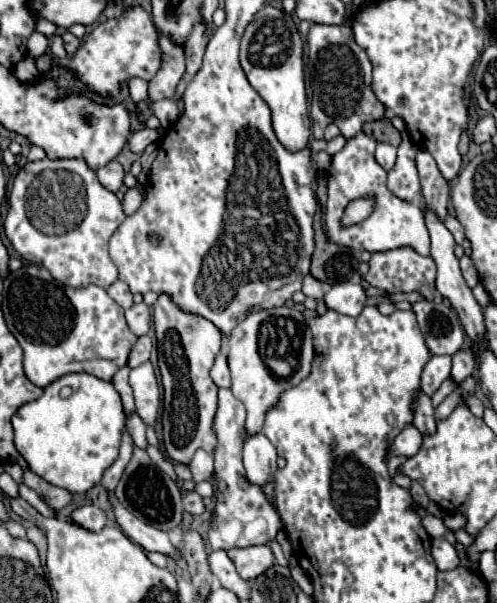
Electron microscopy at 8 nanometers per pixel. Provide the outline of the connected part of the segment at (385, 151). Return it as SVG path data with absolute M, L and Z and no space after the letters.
M378 143L376 145L376 161L380 163L380 167L390 171L396 161L396 147L392 147L388 143Z

